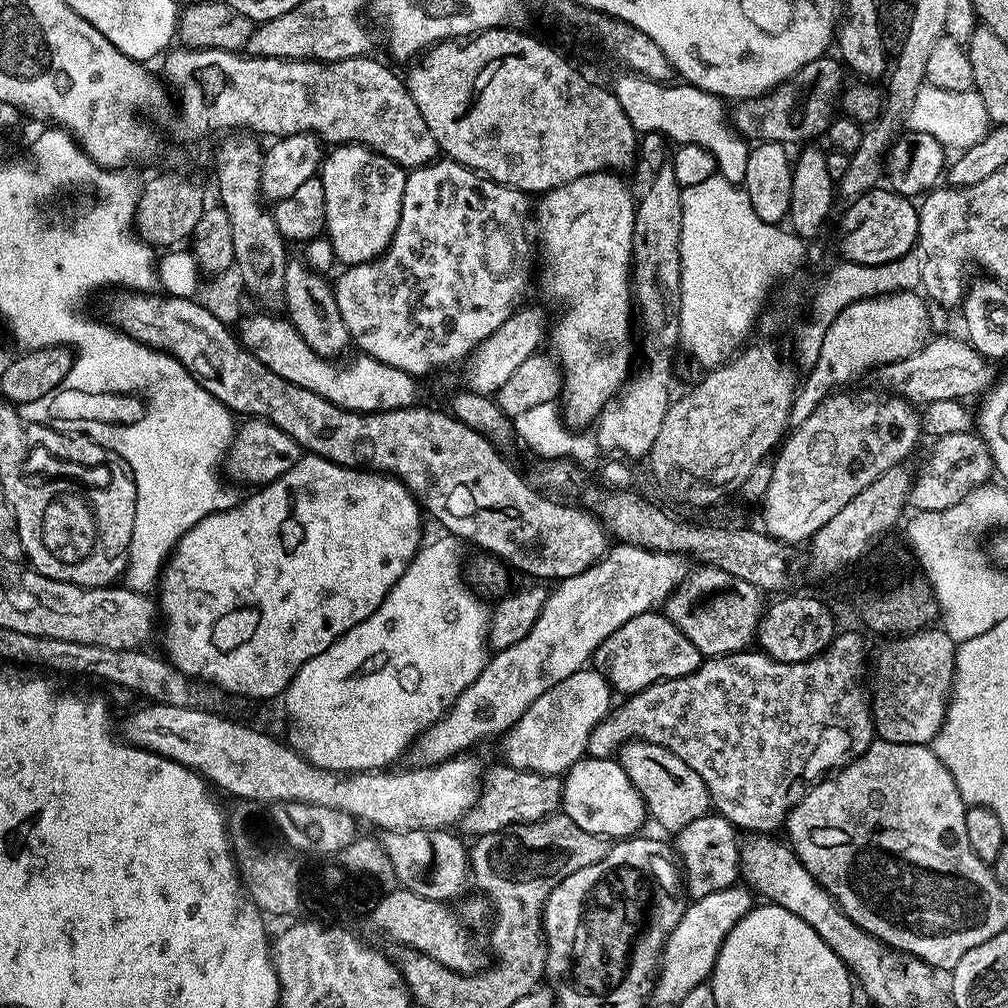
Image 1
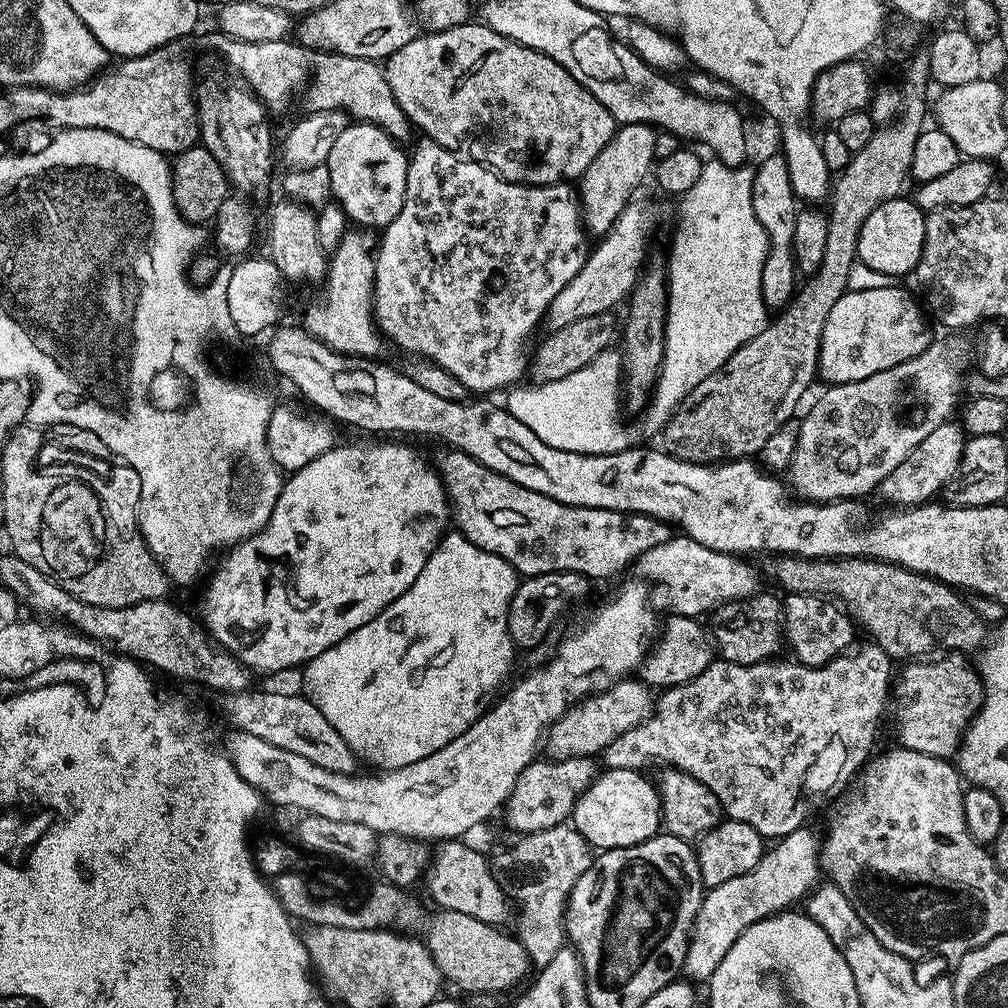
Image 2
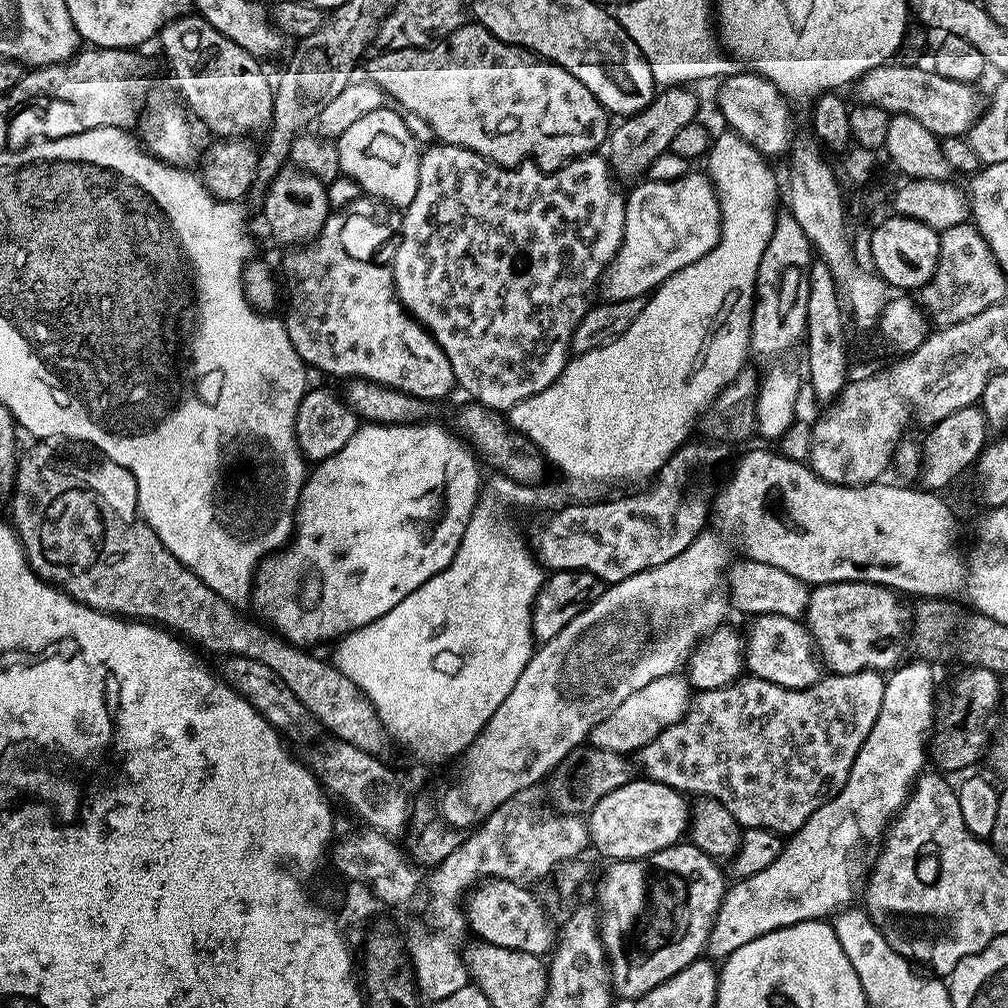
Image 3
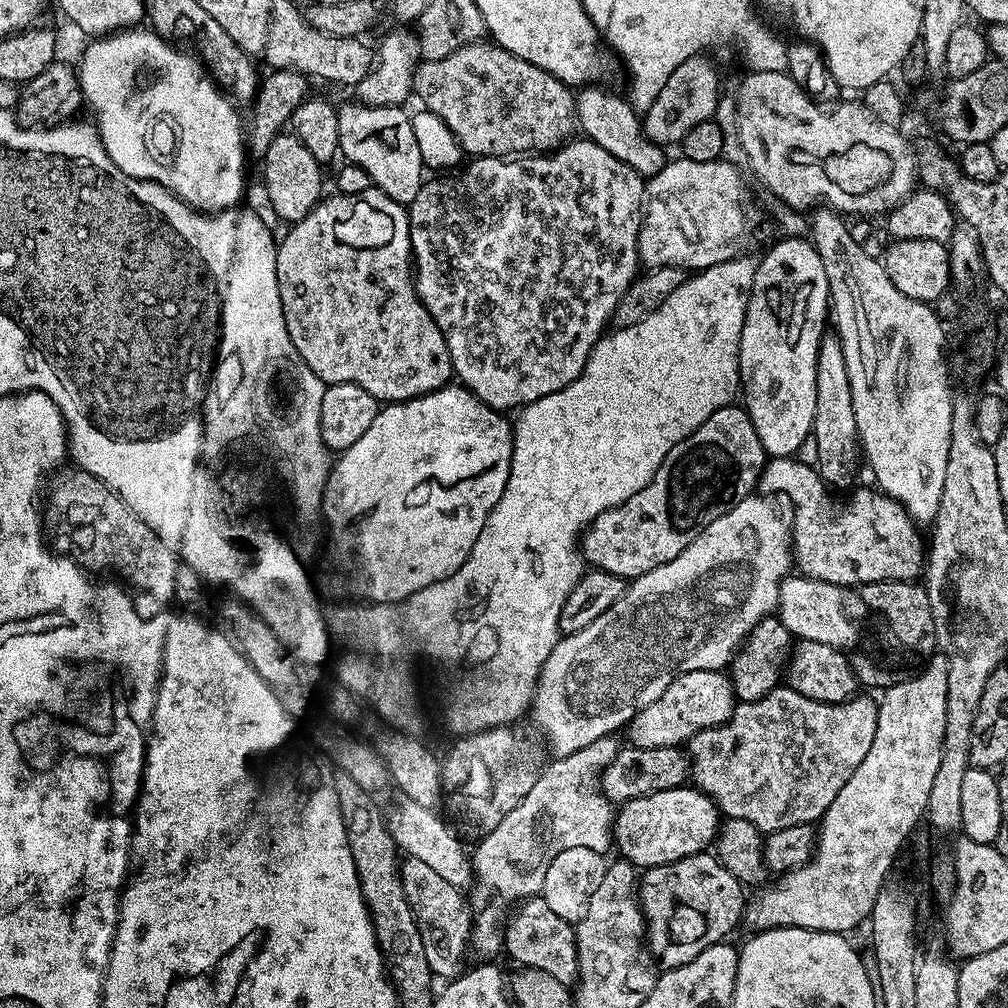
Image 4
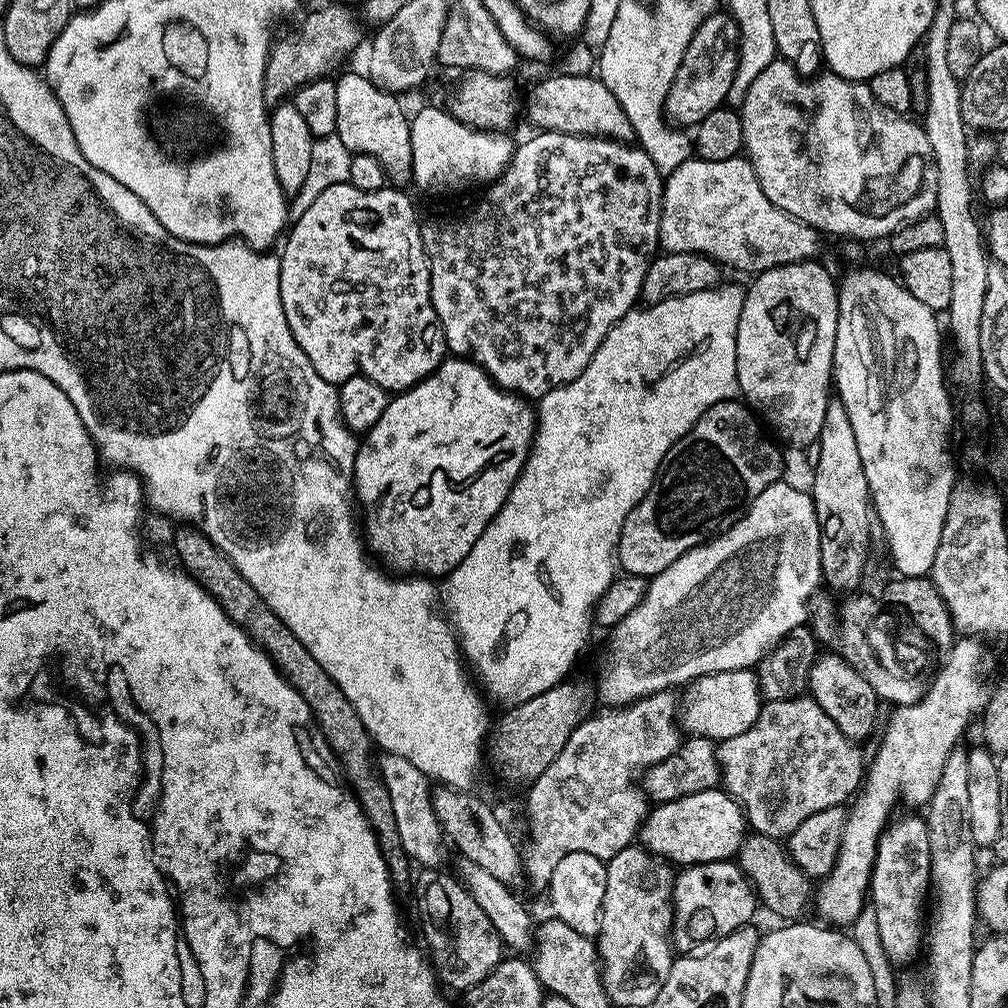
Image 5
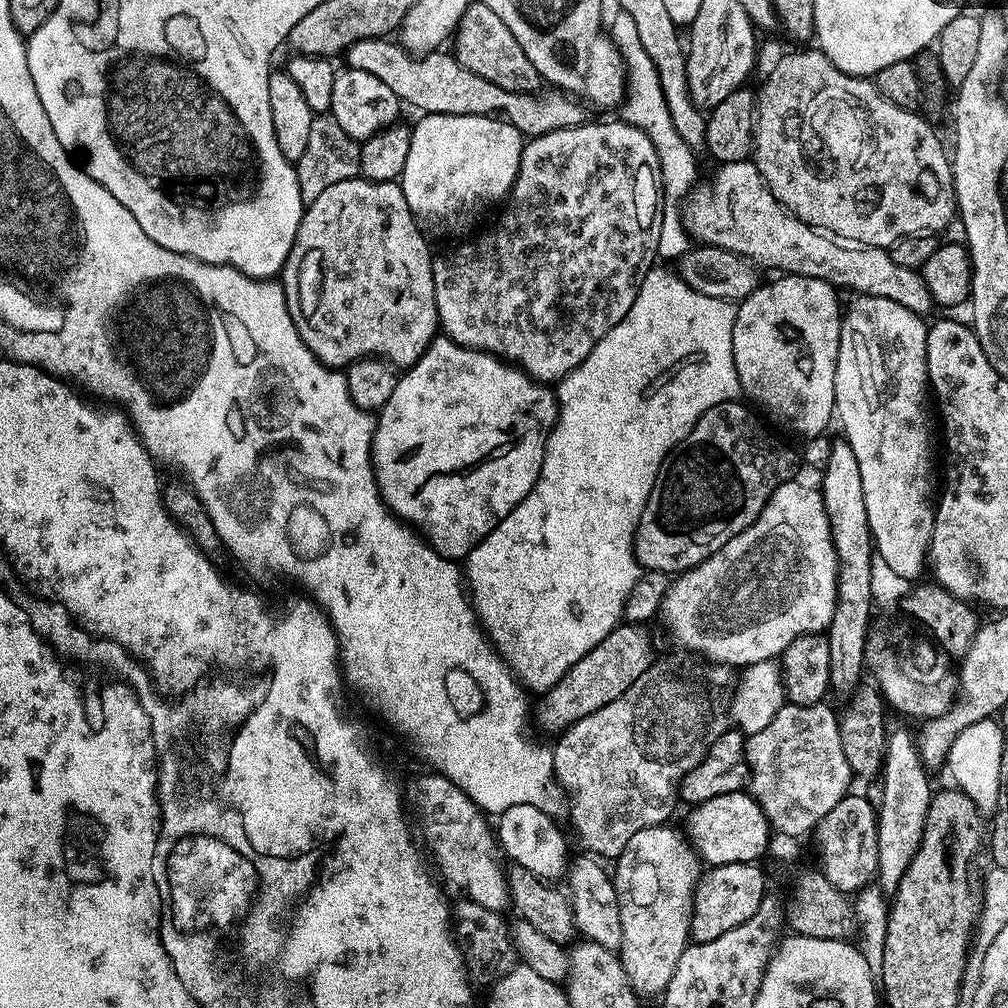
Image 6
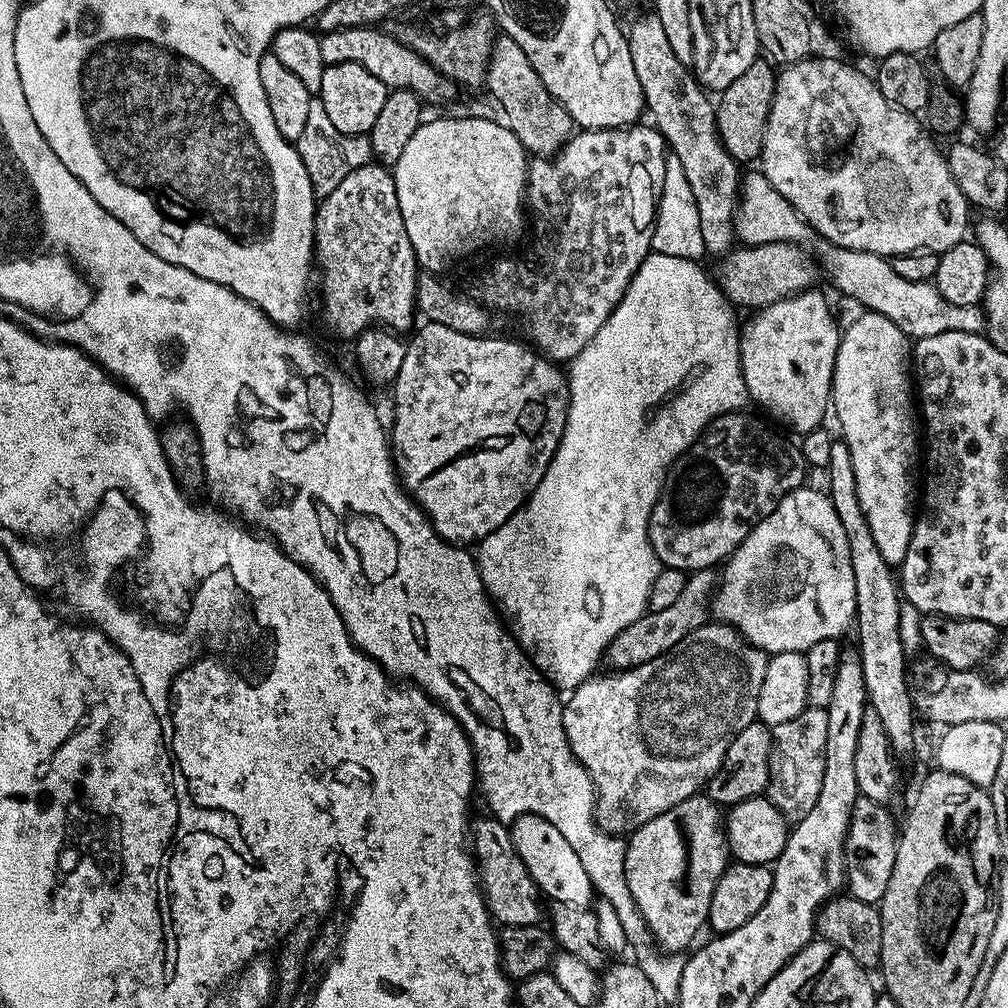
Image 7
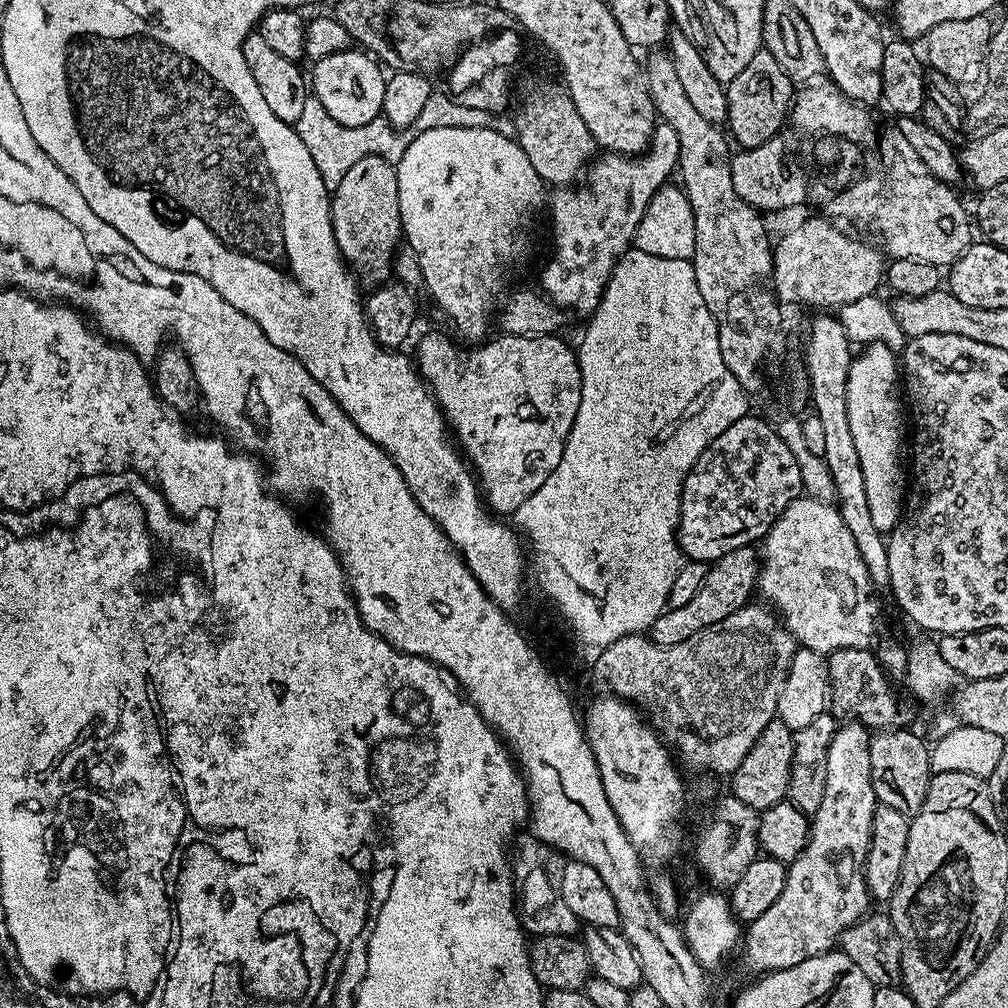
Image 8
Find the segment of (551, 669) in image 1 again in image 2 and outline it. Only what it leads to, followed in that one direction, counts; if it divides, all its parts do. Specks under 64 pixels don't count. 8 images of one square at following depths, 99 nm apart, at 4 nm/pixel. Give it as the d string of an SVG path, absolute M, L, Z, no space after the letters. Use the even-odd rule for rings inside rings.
M678 534L640 555L635 562L634 571L639 581L666 587L657 596L655 593L654 600L659 607L666 607L666 612L671 615L695 619L730 601L744 600L756 594L760 586L756 572L741 560L741 557L710 550L689 536Z

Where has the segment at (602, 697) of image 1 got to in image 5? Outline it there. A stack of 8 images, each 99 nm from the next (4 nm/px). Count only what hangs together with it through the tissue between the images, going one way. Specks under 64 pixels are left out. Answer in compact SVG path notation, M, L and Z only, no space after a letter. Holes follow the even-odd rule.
M747 668L701 676L699 680L692 681L687 692L688 705L682 708L682 720L686 728L688 723L687 731L693 736L705 736L713 742L734 738L734 734L750 730L762 707L760 682L755 671Z

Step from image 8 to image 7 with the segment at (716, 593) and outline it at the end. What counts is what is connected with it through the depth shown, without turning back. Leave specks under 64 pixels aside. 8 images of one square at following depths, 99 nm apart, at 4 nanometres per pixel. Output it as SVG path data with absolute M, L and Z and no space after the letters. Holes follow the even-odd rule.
M703 568L691 573L685 582L684 593L675 603L671 603L666 610L645 612L614 638L614 642L605 652L605 663L609 663L608 666L615 671L624 671L664 656L671 648L678 646L678 642L682 642L682 638L686 638L694 630L709 623L710 605L717 583L716 568Z

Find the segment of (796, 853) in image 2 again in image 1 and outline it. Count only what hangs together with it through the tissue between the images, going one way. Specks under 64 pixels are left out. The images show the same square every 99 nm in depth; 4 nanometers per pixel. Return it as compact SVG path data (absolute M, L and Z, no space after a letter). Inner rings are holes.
M744 886L717 890L714 894L706 894L706 898L692 900L685 907L678 926L674 926L670 938L664 943L664 954L656 973L656 982L652 985L651 999L679 1006L694 986L705 983L714 970L718 950L726 934L730 934L730 930L734 930L737 922L753 907L753 893Z

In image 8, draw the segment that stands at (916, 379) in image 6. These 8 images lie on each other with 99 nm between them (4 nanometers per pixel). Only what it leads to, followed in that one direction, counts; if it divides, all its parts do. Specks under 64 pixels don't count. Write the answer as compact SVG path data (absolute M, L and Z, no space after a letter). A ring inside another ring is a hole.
M870 344L864 352L855 357L846 378L846 414L850 414L850 434L854 438L854 446L858 449L858 459L862 462L862 478L866 482L866 499L870 502L870 514L874 517L874 526L885 534L892 531L900 521L906 499L906 464L900 461L900 447L906 444L906 420L902 415L902 376L898 371L898 356L885 344Z

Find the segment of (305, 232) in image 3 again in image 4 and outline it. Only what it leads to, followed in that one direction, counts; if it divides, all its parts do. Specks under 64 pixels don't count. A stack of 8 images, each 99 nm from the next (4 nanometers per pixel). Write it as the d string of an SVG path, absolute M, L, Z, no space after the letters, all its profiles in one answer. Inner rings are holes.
M281 134L270 142L266 154L262 158L264 164L264 192L268 195L268 204L276 211L280 220L295 222L306 218L310 210L314 210L322 199L320 191L324 188L324 180L320 177L321 161L306 150L300 139L294 134Z

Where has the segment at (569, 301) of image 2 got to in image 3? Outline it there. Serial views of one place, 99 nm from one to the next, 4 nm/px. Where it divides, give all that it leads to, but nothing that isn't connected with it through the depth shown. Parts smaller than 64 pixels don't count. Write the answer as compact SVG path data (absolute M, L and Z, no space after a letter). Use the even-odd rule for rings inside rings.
M689 170L674 182L645 179L640 183L627 193L622 246L598 285L605 301L647 297L666 278L710 254L720 240L720 203L716 187L703 171Z

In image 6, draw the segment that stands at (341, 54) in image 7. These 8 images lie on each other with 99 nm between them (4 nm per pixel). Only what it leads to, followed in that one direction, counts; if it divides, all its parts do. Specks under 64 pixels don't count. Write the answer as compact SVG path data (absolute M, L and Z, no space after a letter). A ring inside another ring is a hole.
M366 38L362 42L354 42L346 50L347 67L354 70L366 70L366 74L374 74L378 82L386 82L390 90L405 105L413 104L424 114L450 114L451 116L497 116L513 124L520 135L525 138L541 136L554 130L563 128L577 128L579 124L585 123L589 119L589 109L575 96L569 96L567 92L559 90L540 90L537 92L507 92L502 90L502 86L494 86L494 82L486 82L482 74L474 74L474 70L466 70L455 58L455 55L447 51L437 50L427 52L425 56L413 56L407 52L403 46L392 38Z

